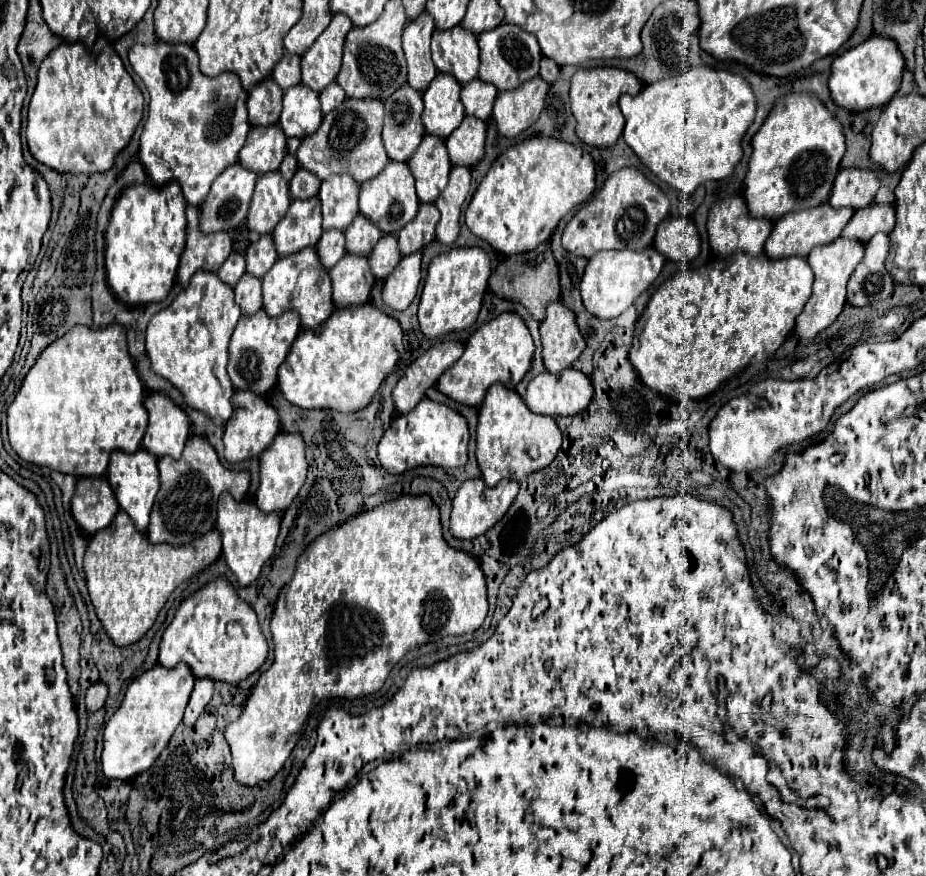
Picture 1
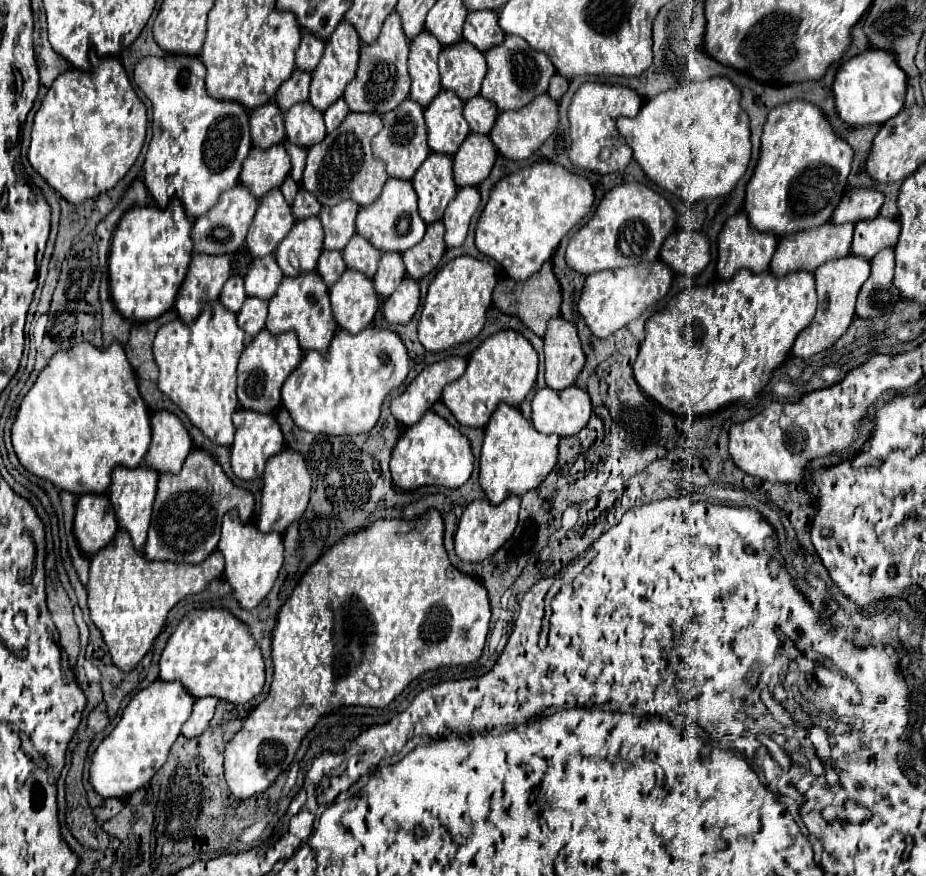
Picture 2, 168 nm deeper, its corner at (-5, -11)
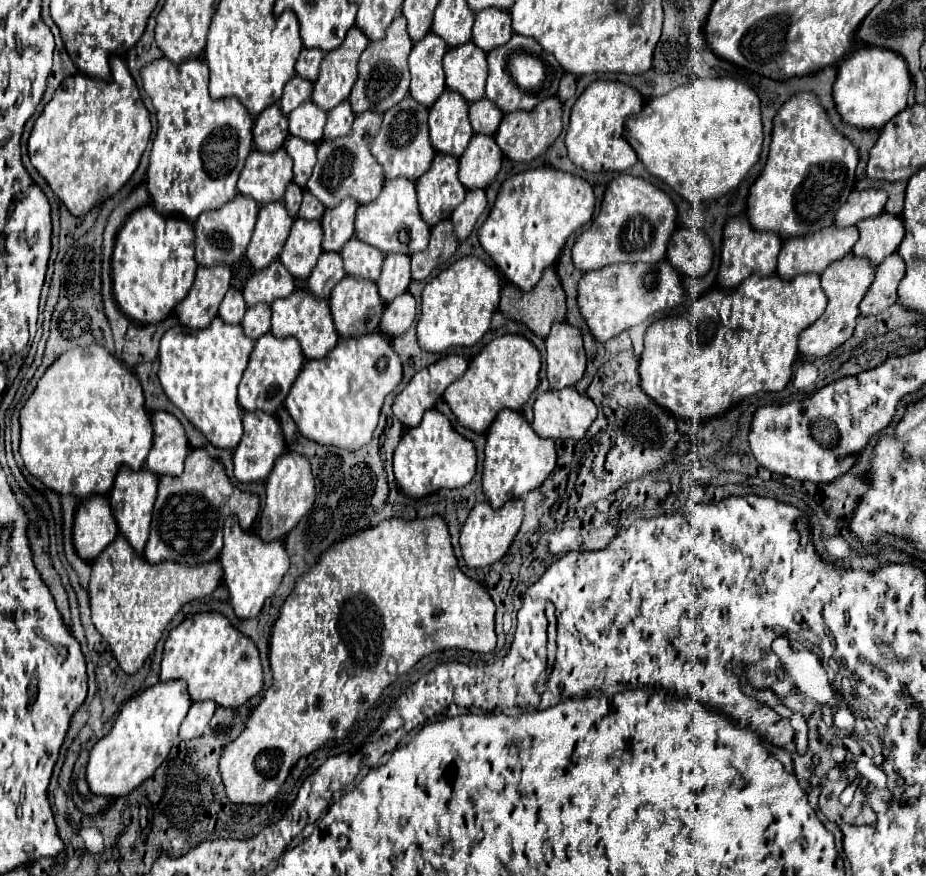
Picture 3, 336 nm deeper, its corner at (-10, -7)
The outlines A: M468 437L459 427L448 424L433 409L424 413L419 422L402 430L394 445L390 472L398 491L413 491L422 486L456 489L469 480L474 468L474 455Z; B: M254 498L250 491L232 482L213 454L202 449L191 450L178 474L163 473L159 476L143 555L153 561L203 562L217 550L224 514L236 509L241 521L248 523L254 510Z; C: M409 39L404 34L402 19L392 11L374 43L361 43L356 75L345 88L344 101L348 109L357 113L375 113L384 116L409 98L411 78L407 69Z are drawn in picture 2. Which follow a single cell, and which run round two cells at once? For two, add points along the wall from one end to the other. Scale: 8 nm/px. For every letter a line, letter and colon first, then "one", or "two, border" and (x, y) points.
A: one
B: one
C: one

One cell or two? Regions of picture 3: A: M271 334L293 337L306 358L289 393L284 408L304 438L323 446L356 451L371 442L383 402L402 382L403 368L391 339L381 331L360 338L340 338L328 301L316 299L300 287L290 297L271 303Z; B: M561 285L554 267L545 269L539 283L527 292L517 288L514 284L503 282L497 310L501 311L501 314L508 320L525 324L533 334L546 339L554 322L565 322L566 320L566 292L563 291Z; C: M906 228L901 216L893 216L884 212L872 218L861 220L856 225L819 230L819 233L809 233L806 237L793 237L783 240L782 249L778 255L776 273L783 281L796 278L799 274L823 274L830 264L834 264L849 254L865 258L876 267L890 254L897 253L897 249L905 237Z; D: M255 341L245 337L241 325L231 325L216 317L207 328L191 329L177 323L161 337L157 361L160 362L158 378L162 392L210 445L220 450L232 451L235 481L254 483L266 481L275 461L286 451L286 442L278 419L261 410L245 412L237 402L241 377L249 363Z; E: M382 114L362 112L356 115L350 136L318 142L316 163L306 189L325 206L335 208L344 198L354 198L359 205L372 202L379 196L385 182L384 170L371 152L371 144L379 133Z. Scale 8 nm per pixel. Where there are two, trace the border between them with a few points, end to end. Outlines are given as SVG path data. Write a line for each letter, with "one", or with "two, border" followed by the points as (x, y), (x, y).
A: two, border (340, 339), (323, 357), (306, 361)
B: one
C: two, border (856, 224), (859, 236), (852, 246), (852, 253)
D: two, border (245, 412), (241, 416), (242, 435), (233, 451)
E: one

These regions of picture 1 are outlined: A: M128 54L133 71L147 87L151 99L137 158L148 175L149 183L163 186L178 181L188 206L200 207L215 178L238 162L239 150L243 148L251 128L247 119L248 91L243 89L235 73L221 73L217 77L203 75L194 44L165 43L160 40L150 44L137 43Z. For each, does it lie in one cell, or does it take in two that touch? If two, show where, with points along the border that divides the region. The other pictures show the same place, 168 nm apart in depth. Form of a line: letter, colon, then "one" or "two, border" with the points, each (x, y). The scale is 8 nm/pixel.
A: one

